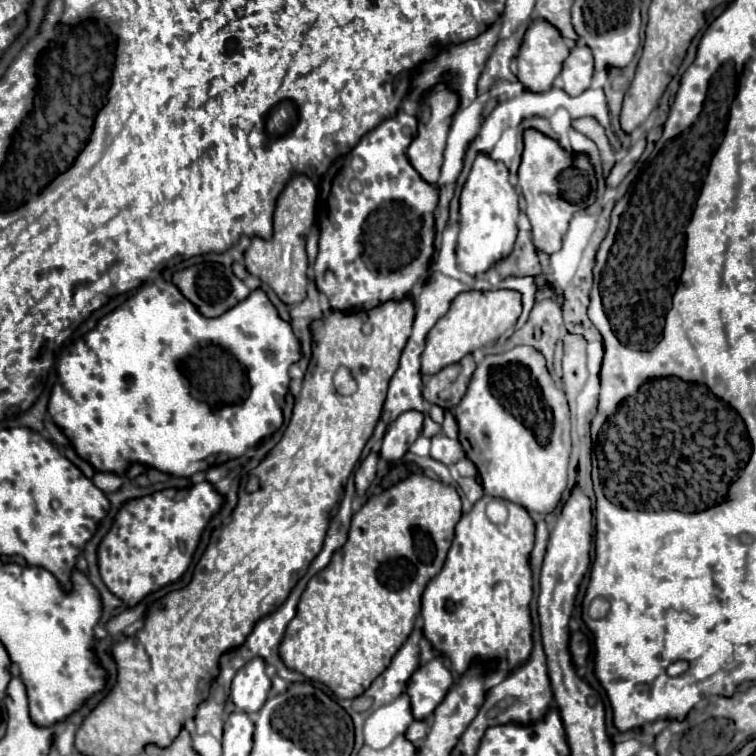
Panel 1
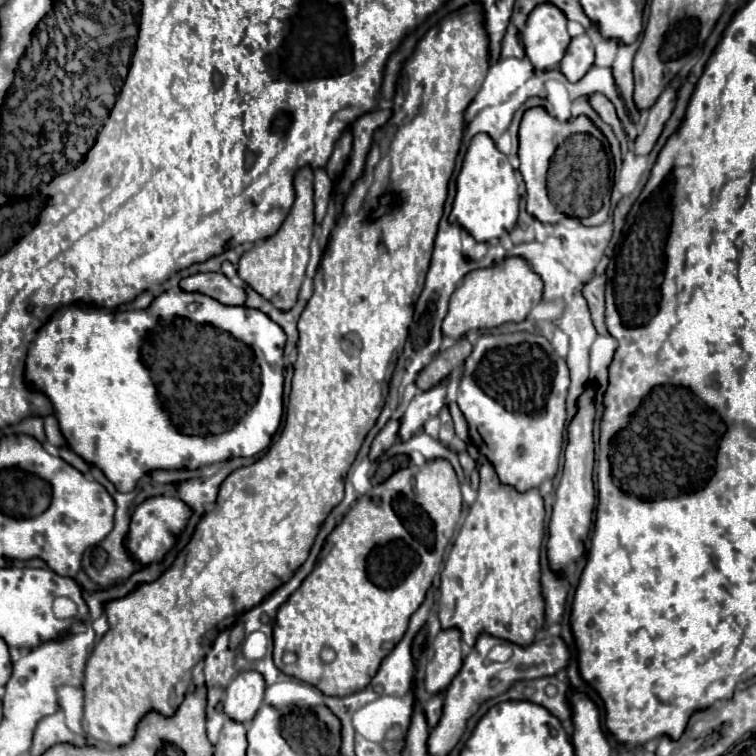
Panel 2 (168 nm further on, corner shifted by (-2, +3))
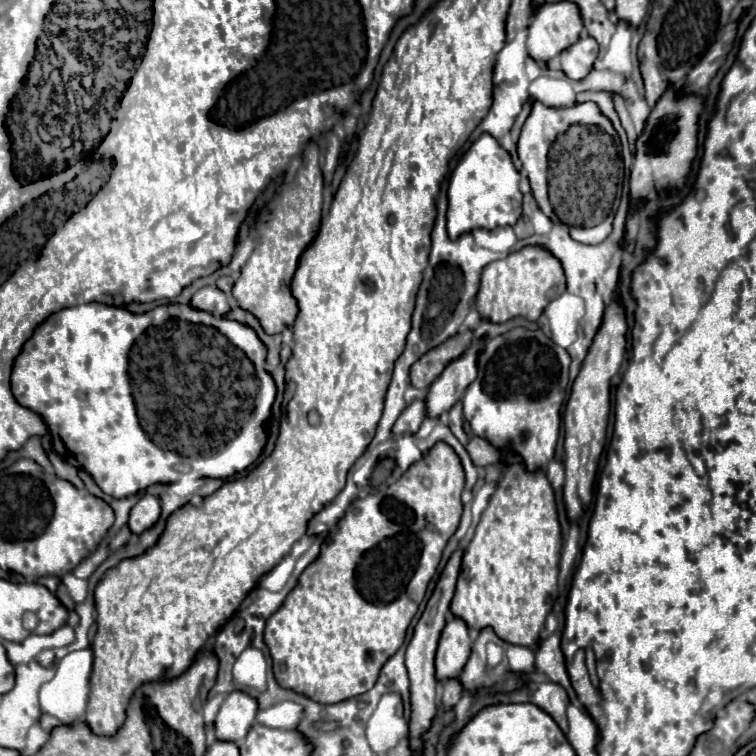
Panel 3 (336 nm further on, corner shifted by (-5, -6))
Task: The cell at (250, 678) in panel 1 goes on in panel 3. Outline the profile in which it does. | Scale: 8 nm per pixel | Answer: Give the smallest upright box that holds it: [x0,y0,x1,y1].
[214,690,258,742]

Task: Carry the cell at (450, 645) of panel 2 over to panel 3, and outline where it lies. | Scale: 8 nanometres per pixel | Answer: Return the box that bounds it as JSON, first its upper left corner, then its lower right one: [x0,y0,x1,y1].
[436,616,470,678]

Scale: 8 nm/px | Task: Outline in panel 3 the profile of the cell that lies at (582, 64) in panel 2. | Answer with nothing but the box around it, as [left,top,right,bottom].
[560,34,598,80]

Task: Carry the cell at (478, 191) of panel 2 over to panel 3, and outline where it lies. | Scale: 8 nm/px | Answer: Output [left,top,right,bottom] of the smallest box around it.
[447,134,522,240]

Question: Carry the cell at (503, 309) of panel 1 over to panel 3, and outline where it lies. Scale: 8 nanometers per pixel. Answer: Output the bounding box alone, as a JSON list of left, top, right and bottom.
[476,246,566,322]

